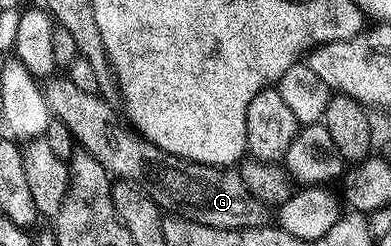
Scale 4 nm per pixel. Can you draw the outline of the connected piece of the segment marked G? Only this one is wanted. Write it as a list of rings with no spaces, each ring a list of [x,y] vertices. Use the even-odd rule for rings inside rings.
[[[69,77],[48,80],[42,92],[51,116],[64,121],[64,125],[72,129],[75,144],[83,152],[91,155],[111,176],[129,179],[145,187],[160,208],[200,225],[235,229],[267,226],[269,219],[266,218],[272,215],[271,208],[248,193],[248,185],[244,185],[237,170],[209,167],[164,153],[148,140],[130,132],[128,127],[121,127],[111,104],[105,103],[95,92],[78,88]]]

